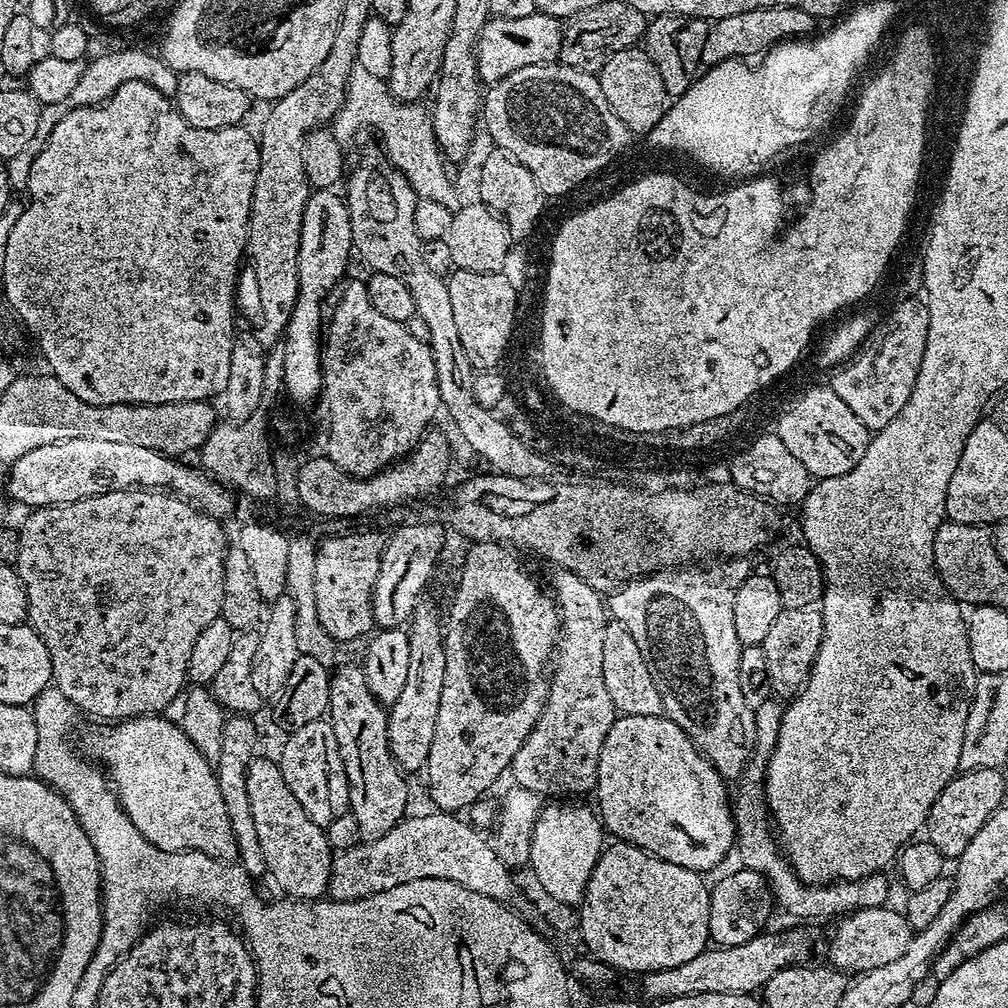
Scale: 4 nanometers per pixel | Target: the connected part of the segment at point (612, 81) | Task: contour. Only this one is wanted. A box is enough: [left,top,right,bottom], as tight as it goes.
[598,46,670,134]

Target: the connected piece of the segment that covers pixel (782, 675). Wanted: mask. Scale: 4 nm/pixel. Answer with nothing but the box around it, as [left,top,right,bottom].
[759,607,822,698]

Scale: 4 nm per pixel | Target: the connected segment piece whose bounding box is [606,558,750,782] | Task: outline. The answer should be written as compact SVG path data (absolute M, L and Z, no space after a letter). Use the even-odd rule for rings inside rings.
M724 558L712 562L709 568L680 566L675 570L653 571L620 585L607 597L606 608L611 619L629 632L645 660L649 676L661 696L663 715L673 720L700 749L704 759L714 765L725 781L735 781L750 759L750 728L744 725L744 715L750 710L742 702L738 690L738 662L742 646L734 634L734 594L750 575L749 561L744 558Z

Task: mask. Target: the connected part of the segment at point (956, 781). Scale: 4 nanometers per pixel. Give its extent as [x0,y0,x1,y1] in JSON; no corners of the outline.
[926,768,1005,858]

